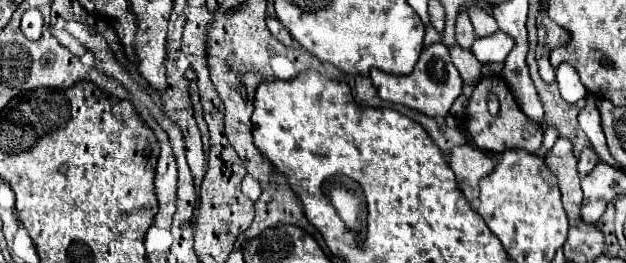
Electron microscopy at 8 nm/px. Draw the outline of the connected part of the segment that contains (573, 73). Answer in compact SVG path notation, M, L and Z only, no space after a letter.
M562 63L558 67L558 87L560 87L560 93L562 97L568 101L568 103L578 103L580 99L586 97L586 87L582 85L582 81L578 79L578 71L574 69L574 65L570 63Z

